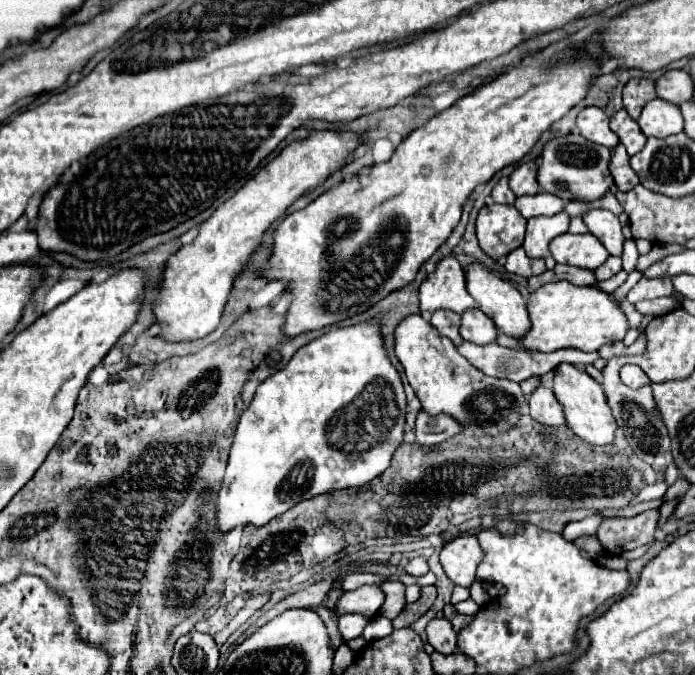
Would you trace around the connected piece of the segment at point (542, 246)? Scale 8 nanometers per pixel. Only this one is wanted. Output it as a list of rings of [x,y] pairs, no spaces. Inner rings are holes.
[[[558,213],[552,217],[532,217],[528,219],[524,251],[528,257],[548,257],[550,249],[548,243],[552,237],[562,235],[568,231],[568,213]]]

